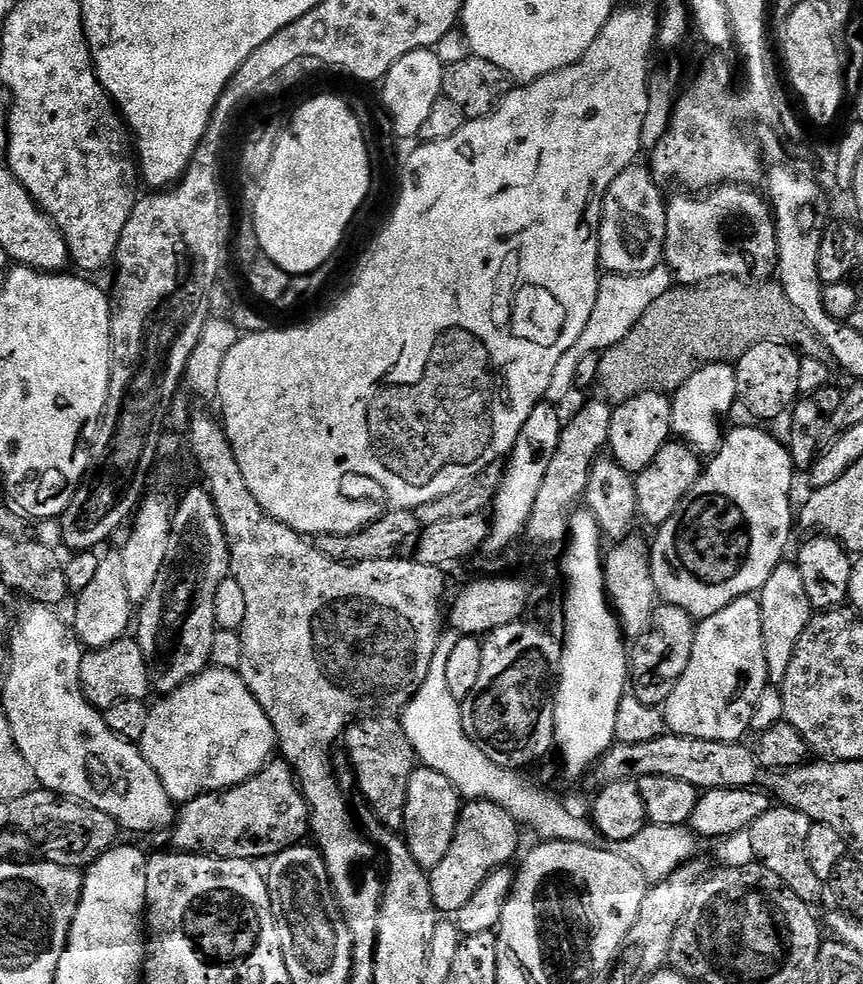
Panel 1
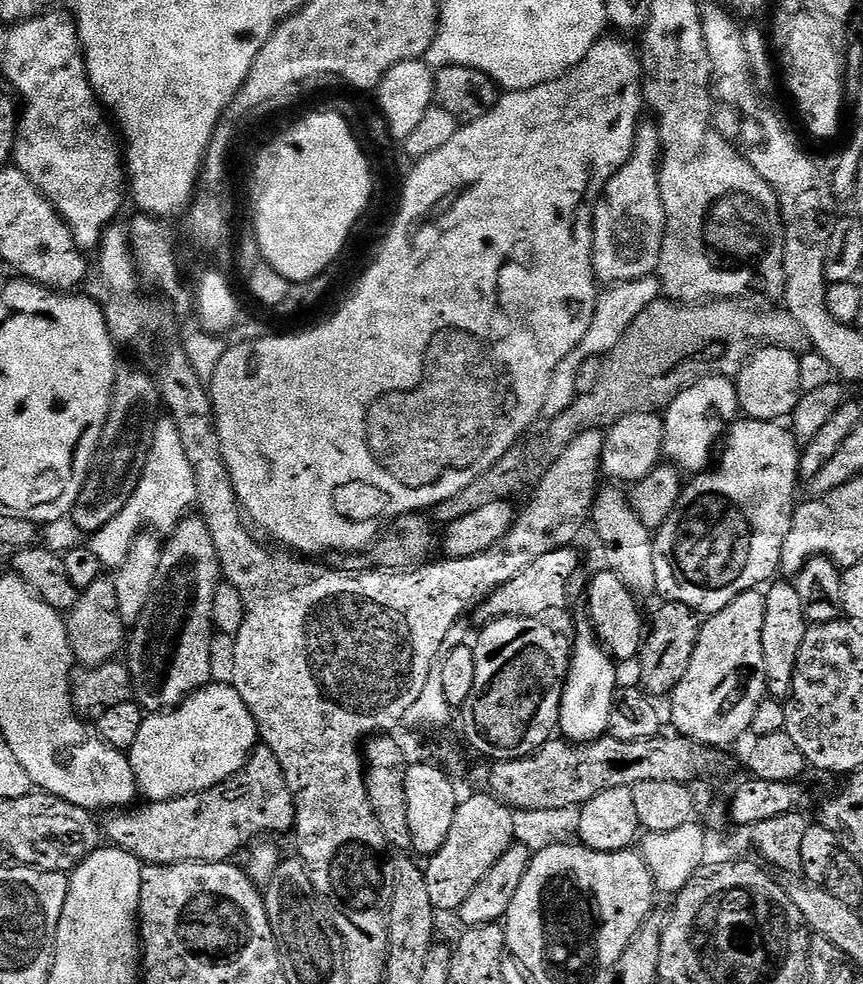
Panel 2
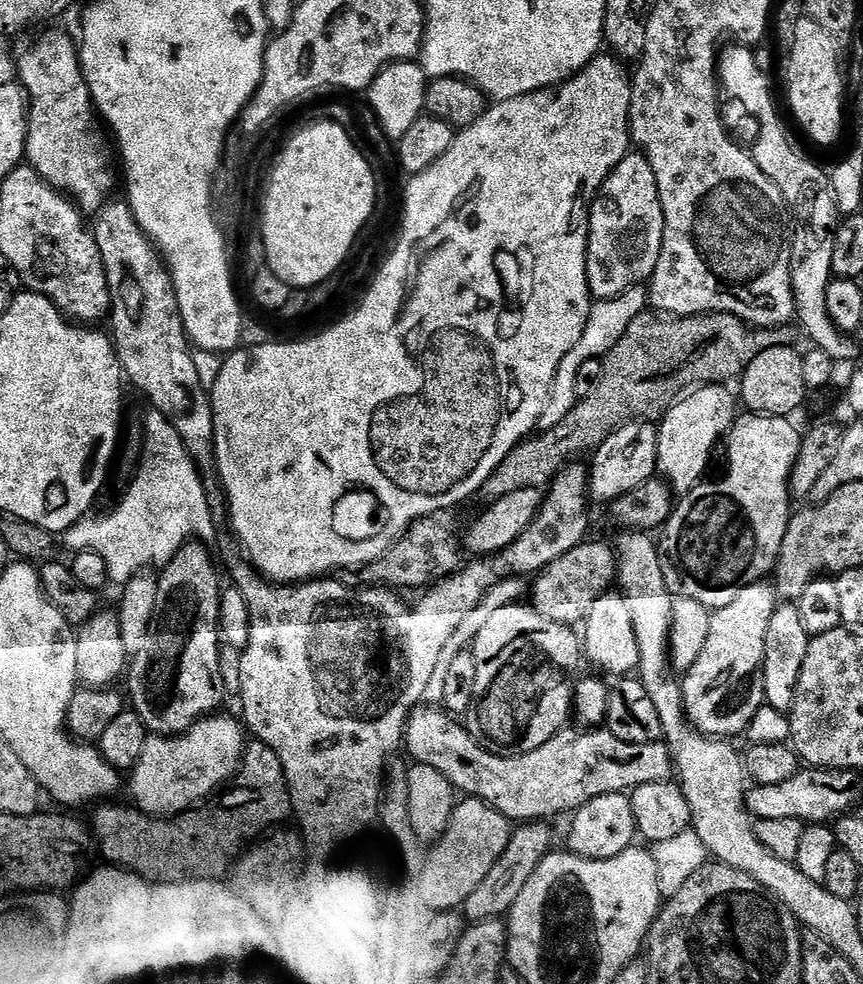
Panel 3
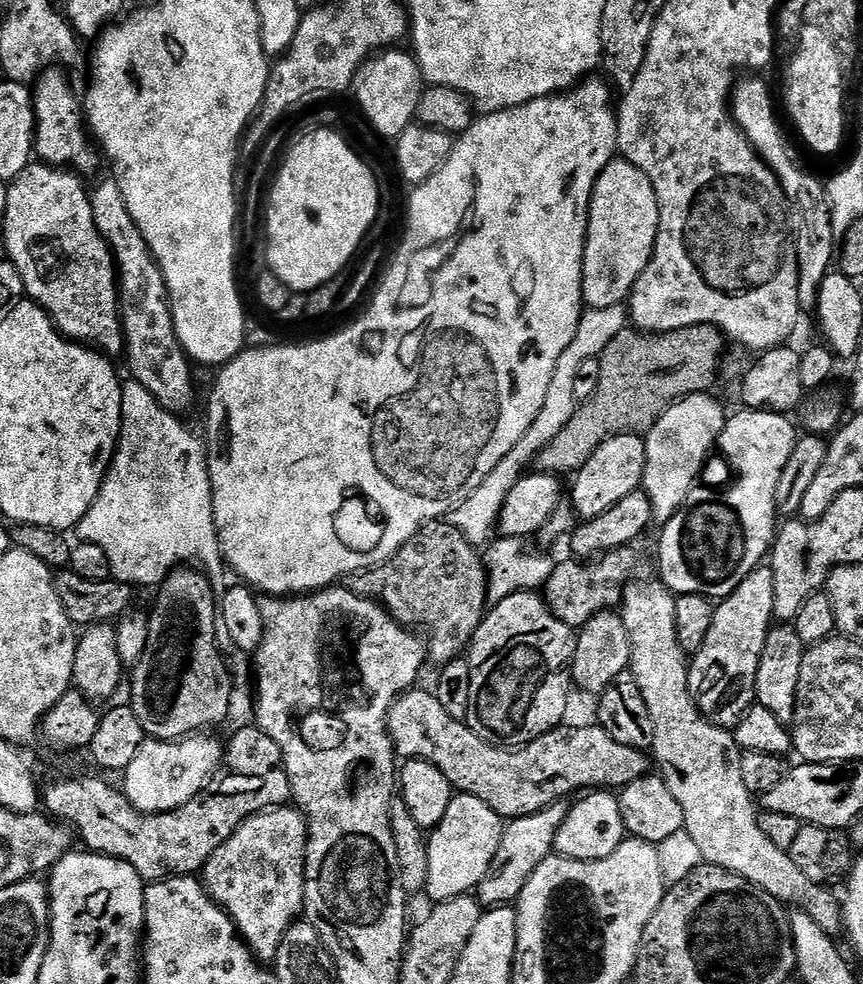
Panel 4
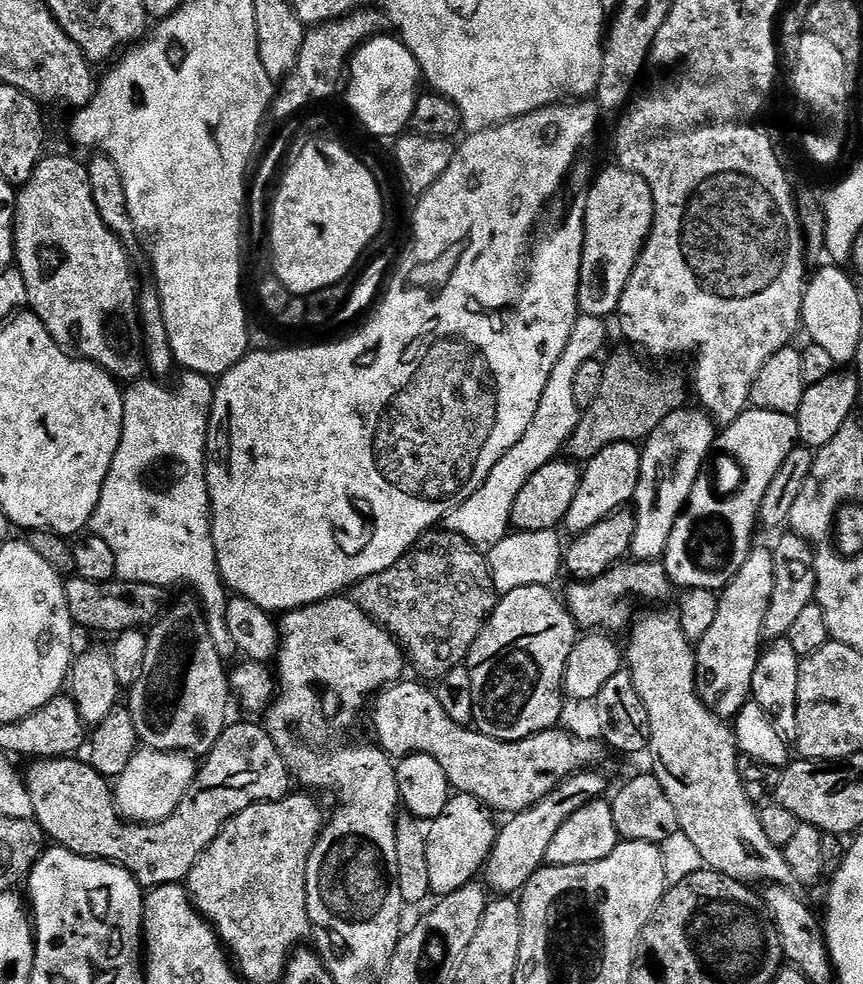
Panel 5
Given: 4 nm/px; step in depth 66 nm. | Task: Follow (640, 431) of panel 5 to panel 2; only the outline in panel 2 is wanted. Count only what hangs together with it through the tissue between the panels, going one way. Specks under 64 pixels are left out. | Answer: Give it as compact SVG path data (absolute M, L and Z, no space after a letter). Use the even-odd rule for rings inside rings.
M667 298L654 301L634 322L630 322L630 330L622 334L622 342L614 346L607 356L599 361L600 373L592 384L589 392L581 391L576 401L570 406L570 410L562 410L562 414L551 417L547 421L548 433L544 436L541 444L524 444L517 442L490 470L486 470L466 490L454 494L454 498L446 498L446 502L437 504L434 509L435 523L440 526L447 526L458 522L458 518L466 518L466 514L475 514L477 510L490 506L493 502L512 500L525 488L531 489L546 474L549 466L562 454L562 450L583 432L597 426L611 426L619 422L623 416L629 416L635 412L650 412L653 410L667 409L669 404L682 394L684 388L689 388L694 382L698 382L704 376L726 376L736 377L742 370L744 363L752 357L760 348L781 348L790 350L797 354L803 354L812 348L810 338L806 338L806 330L794 322L794 318L786 310L780 312L759 312L756 308L747 308L747 303L739 299L730 300L709 300L685 304L673 302Z

